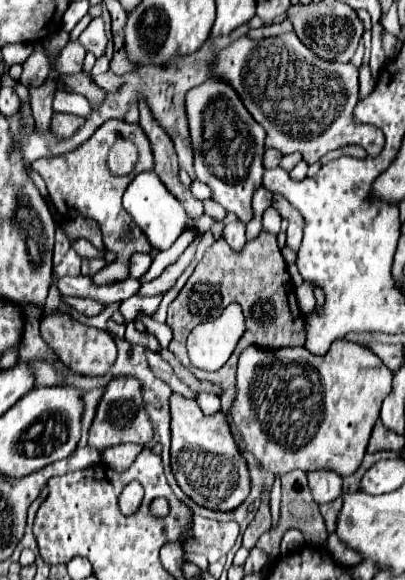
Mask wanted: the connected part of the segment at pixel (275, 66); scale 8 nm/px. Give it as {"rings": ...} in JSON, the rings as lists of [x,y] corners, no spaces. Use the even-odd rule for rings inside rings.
{"rings":[[[294,31],[260,41],[252,41],[246,35],[232,41],[210,63],[210,77],[224,79],[232,89],[236,89],[250,115],[264,127],[266,149],[276,149],[282,155],[298,151],[302,153],[302,161],[312,165],[328,151],[346,145],[360,145],[368,153],[368,157],[376,157],[384,147],[384,133],[378,127],[354,121],[354,105],[358,103],[358,69],[352,63],[320,59],[300,43]]]}

